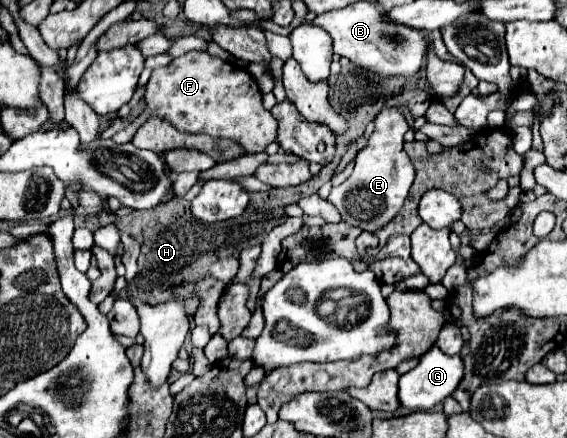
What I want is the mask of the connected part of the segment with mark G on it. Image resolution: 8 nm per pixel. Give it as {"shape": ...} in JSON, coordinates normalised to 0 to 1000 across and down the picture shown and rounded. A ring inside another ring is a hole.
{"shape":[[[762,790],[741,817],[741,826],[730,845],[723,845],[720,854],[709,854],[705,895],[702,895],[705,918],[713,932],[723,932],[723,936],[758,936],[808,886],[815,854],[818,854],[818,836],[815,836],[811,813],[787,813],[772,790]]]}

